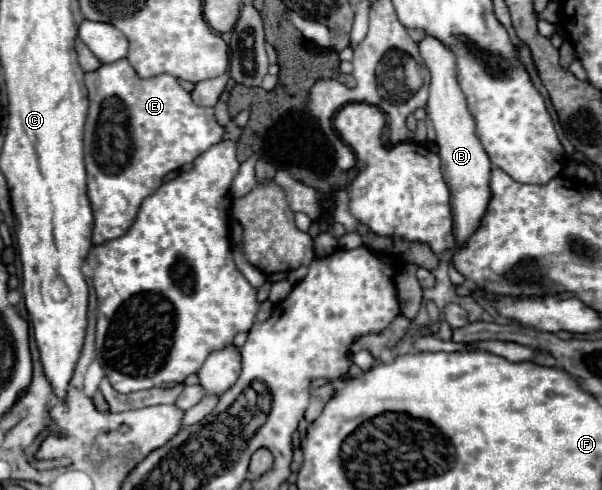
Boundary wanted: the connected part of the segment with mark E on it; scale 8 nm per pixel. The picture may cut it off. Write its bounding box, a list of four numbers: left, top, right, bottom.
[85,60,223,246]

